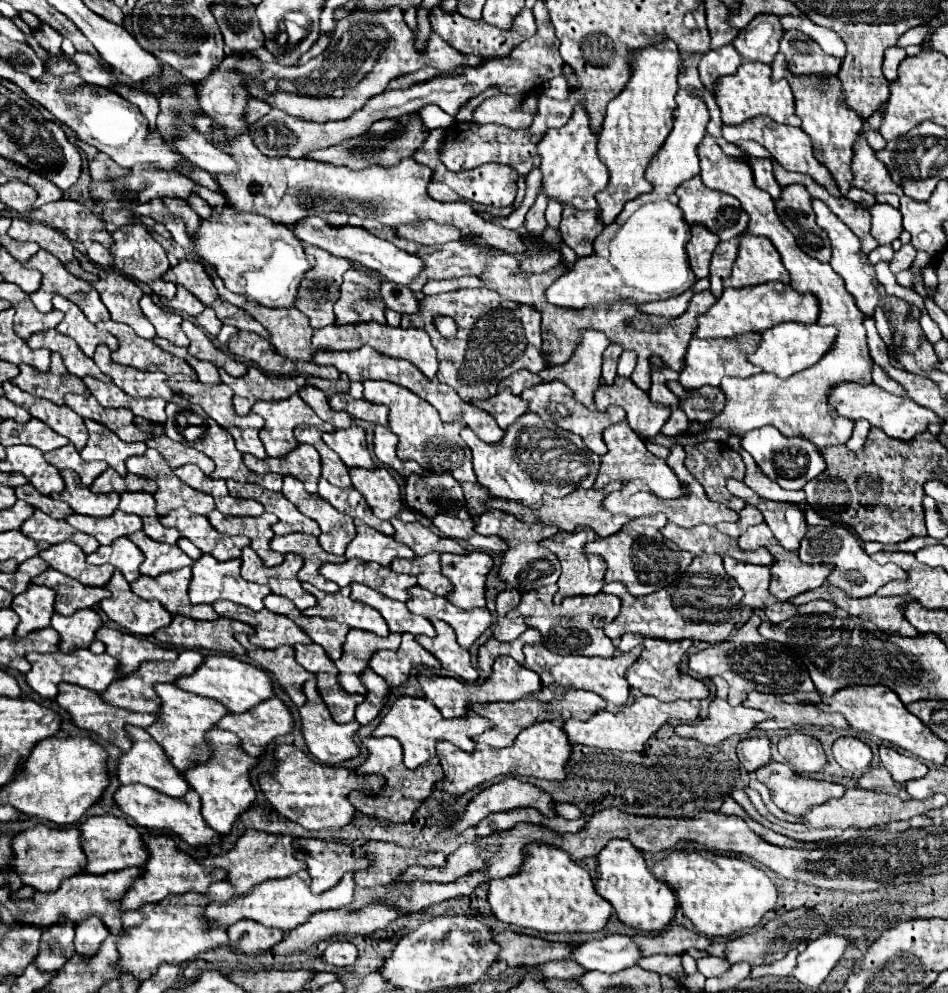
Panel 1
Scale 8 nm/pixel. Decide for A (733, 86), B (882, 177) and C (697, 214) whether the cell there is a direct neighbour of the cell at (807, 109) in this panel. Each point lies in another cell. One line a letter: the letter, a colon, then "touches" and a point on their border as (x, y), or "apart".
A: touches (794, 100)
B: touches (852, 157)
C: apart

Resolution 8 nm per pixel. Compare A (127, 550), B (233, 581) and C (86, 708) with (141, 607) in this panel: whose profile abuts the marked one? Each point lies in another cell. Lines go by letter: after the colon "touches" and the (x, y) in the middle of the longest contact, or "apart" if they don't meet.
A: touches (122, 574)
B: apart
C: apart

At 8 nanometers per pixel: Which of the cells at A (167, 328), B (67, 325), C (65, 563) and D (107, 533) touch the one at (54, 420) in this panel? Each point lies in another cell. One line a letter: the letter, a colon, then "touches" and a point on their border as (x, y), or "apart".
A: apart
B: apart
C: apart
D: apart

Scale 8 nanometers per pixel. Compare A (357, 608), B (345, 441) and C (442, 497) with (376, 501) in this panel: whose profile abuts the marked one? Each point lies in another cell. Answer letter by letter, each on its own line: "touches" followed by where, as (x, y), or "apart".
A: apart
B: touches (363, 467)
C: touches (408, 507)

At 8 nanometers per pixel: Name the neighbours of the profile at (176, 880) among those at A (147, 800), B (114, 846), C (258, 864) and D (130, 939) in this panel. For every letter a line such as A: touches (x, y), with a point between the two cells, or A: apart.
A: touches (162, 831)
B: touches (147, 851)
C: touches (218, 868)
D: touches (175, 894)

